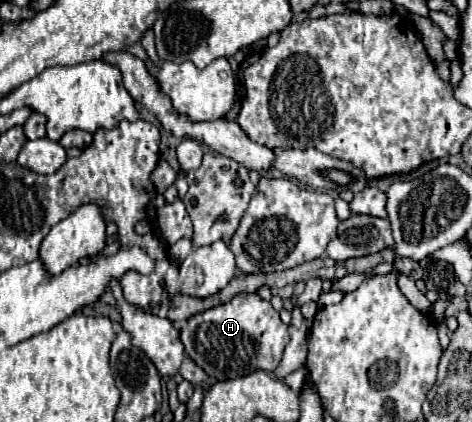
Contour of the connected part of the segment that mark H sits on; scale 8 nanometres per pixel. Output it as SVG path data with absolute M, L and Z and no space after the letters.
M258 293L234 295L228 303L190 317L186 327L180 331L186 355L214 381L244 377L256 369L268 373L274 371L280 365L288 339L288 327L280 321L270 301L264 301Z

